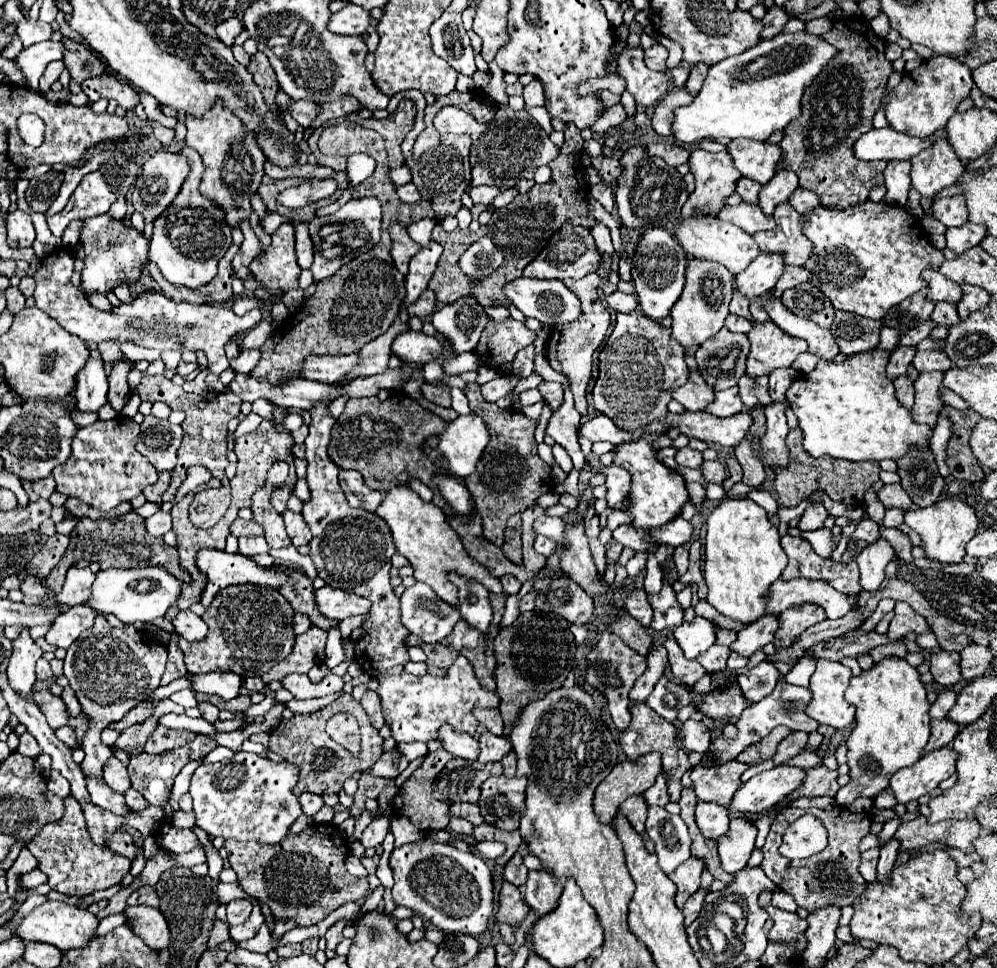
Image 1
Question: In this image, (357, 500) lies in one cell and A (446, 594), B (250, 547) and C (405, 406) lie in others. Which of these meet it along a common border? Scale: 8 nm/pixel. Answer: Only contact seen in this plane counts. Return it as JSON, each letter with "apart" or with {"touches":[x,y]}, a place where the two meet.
{"A":{"touches":[379,503]},"B":"apart","C":{"touches":[362,478]}}

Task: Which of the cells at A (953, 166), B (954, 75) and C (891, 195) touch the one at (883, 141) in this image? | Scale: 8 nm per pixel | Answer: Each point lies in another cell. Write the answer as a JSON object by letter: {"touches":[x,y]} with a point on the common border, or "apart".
{"A":{"touches":[924,148]},"B":{"touches":[907,133]},"C":{"touches":[900,159]}}

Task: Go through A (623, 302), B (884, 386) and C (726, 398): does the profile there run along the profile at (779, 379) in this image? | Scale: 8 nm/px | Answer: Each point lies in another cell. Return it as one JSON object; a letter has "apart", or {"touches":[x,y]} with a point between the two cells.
{"A":"apart","B":{"touches":[789,385]},"C":"apart"}

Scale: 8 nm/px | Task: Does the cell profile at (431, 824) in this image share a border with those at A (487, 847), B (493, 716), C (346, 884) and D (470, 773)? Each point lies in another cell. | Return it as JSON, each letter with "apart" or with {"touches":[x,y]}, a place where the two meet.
{"A":"apart","B":"apart","C":"apart","D":{"touches":[432,784]}}

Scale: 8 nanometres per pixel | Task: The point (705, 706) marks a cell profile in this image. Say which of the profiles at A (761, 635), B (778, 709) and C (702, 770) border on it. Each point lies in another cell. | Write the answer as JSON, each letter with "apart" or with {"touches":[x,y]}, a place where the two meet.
{"A":"apart","B":{"touches":[743,710]},"C":"apart"}

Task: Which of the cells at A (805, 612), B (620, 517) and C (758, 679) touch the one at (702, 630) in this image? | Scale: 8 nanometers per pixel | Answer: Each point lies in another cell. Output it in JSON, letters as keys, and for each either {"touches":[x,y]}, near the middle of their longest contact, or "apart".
{"A":"apart","B":"apart","C":"apart"}

